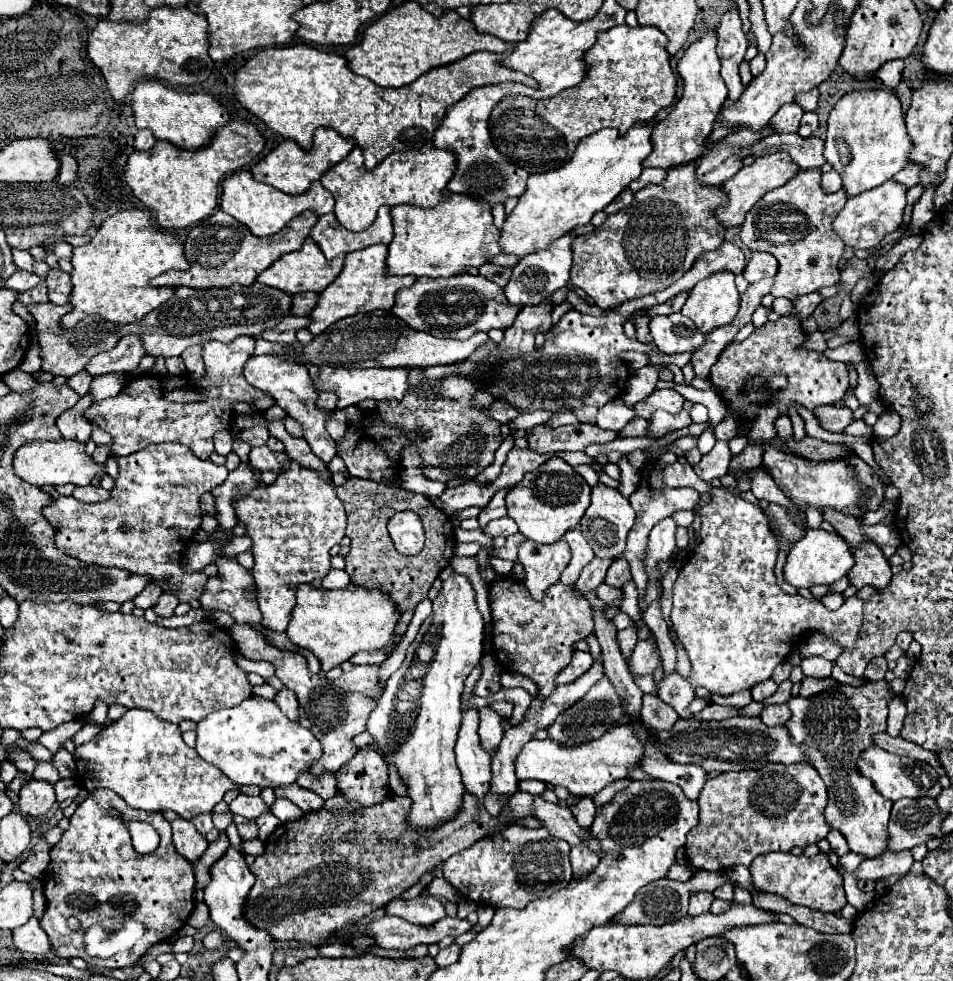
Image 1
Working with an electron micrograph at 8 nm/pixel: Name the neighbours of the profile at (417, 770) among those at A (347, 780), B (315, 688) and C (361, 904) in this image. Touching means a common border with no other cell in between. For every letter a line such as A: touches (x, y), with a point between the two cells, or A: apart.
A: touches (382, 757)
B: touches (370, 713)
C: touches (420, 828)

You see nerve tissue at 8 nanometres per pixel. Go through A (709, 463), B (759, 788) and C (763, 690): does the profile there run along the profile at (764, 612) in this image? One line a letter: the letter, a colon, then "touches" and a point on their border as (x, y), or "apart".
A: touches (699, 476)
B: apart
C: touches (760, 682)

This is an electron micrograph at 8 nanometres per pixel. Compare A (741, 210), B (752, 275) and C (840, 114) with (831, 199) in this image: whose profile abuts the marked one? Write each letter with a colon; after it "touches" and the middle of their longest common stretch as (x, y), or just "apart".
A: touches (768, 192)
B: touches (772, 256)
C: touches (845, 193)

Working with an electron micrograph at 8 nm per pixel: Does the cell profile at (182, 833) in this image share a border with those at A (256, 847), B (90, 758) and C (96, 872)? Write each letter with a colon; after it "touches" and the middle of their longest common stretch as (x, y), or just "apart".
A: apart
B: touches (183, 818)
C: touches (174, 845)

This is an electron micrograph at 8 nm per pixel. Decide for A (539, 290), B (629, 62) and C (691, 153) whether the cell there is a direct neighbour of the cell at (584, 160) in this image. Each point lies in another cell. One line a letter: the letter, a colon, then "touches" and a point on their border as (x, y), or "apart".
A: touches (546, 248)
B: touches (590, 135)
C: touches (651, 145)

